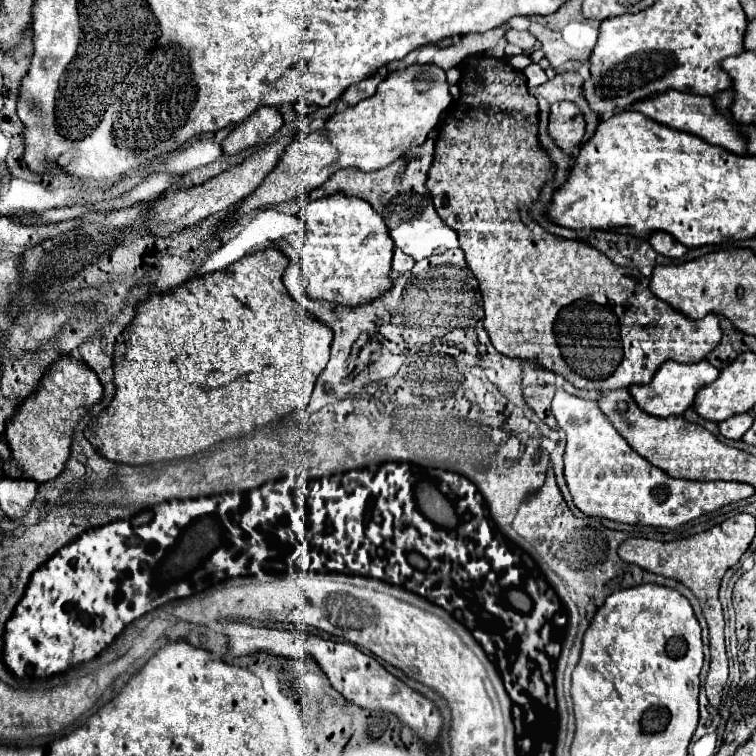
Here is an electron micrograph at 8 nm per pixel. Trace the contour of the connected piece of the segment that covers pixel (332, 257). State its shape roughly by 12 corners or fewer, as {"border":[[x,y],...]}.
{"border":[[344,193],[302,211],[312,299],[358,305],[390,289],[374,207]]}

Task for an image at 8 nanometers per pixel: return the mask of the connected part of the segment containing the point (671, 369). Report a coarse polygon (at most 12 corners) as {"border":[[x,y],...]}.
{"border":[[666,361],[646,385],[628,387],[654,417],[682,415],[718,369]]}

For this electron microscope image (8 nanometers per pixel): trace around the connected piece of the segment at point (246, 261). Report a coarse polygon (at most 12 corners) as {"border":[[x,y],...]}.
{"border":[[258,251],[136,305],[102,457],[306,407],[332,329]]}

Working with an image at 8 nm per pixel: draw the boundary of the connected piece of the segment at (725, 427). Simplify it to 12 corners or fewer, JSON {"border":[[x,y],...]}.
{"border":[[748,413],[720,421],[720,433],[740,439],[752,425]]}

